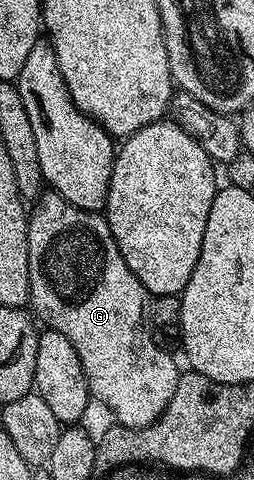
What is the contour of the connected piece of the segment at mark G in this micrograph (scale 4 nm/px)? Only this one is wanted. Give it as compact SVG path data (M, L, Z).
M52 190L46 191L33 205L35 205L34 208L31 208L27 216L29 222L29 229L27 230L27 270L29 271L28 307L31 309L32 315L38 321L41 319L48 331L63 334L63 338L67 338L67 342L71 342L71 346L75 346L75 354L79 354L79 362L83 366L83 374L89 387L90 397L96 403L98 400L99 403L106 404L113 411L113 416L117 419L114 421L120 427L146 428L149 424L155 423L163 414L163 410L167 406L171 394L175 394L175 386L179 377L179 367L177 368L176 362L165 353L168 351L162 345L155 343L147 327L145 309L151 299L150 293L145 291L145 288L139 282L139 278L135 278L135 274L127 266L127 262L123 258L123 254L111 234L109 223L105 221L105 217L101 212L83 210L79 206L67 202L60 194Z

